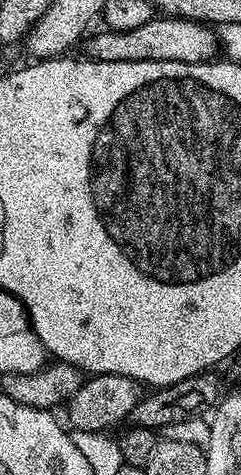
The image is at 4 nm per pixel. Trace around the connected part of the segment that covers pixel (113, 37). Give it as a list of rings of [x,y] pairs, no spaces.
[[[156,16],[141,24],[141,28],[99,28],[93,34],[81,42],[81,49],[87,53],[84,55],[93,62],[209,62],[221,50],[218,33],[208,23],[195,22],[191,18]]]

